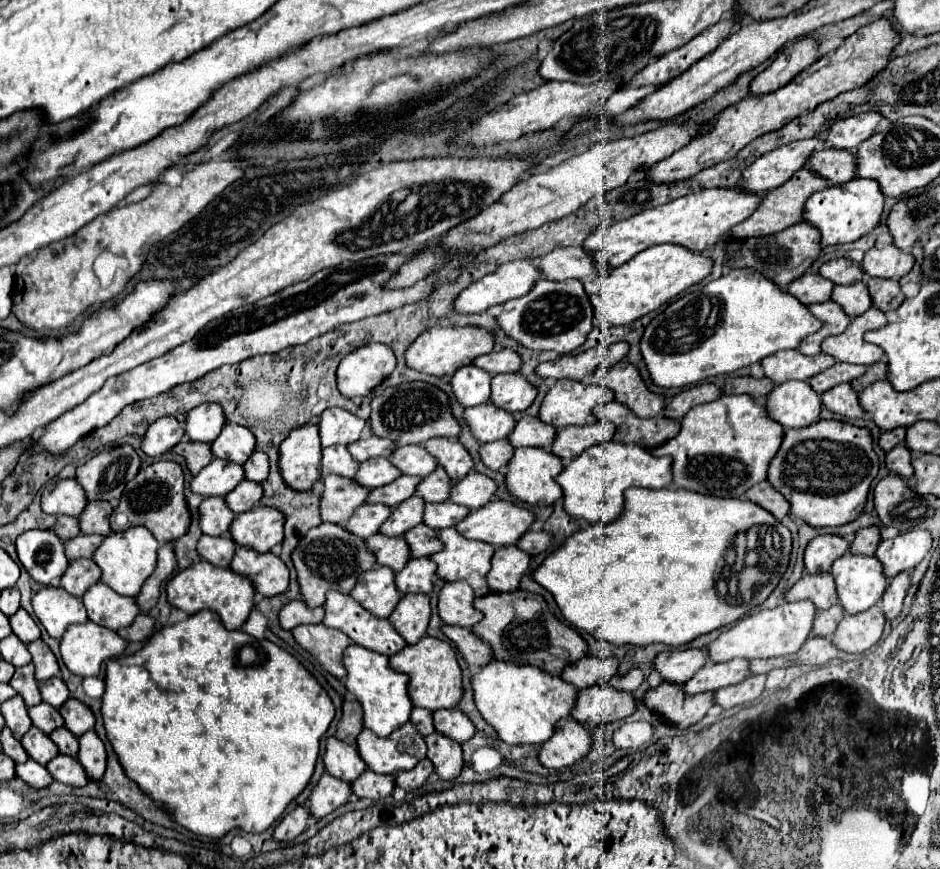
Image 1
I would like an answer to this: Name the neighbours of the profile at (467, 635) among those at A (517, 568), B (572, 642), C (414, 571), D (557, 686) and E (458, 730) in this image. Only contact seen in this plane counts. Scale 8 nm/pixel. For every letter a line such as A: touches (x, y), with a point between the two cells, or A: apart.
A: apart
B: touches (484, 640)
C: apart
D: touches (485, 664)
E: apart

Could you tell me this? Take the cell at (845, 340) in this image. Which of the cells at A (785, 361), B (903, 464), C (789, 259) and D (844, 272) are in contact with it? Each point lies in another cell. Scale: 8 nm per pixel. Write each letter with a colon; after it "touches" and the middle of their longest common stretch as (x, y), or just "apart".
A: touches (831, 355)
B: apart
C: apart
D: apart

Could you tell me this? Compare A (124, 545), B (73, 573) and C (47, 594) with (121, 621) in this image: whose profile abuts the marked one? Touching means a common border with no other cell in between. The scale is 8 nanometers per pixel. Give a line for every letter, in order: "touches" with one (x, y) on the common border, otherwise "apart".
A: touches (115, 590)
B: touches (89, 588)
C: touches (85, 608)

